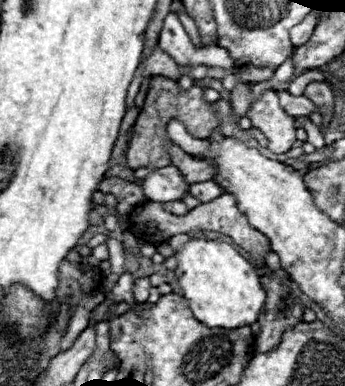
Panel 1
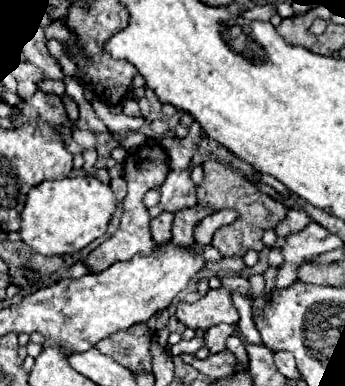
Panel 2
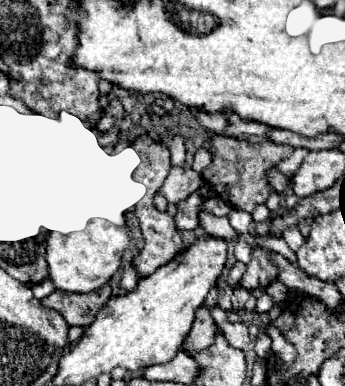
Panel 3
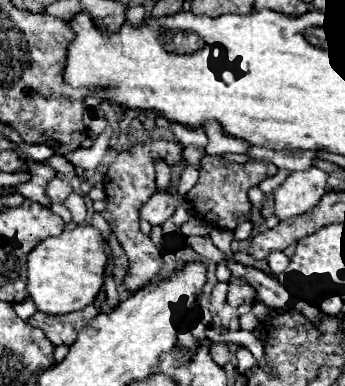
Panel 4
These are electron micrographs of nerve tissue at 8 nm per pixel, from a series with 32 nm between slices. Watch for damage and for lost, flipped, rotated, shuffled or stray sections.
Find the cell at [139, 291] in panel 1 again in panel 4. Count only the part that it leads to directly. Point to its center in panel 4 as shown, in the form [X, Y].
[59, 191]

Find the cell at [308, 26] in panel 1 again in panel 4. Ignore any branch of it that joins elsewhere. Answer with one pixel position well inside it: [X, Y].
[331, 305]

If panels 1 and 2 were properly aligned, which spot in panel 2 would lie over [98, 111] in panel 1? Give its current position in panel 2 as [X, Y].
[267, 146]

